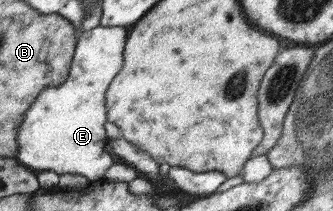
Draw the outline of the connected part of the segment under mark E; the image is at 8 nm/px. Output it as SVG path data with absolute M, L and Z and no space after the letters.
M99 26L89 31L83 31L73 54L70 72L63 84L49 85L39 92L35 101L29 105L23 121L16 130L16 159L35 173L51 170L61 174L77 174L88 178L92 183L104 178L106 170L113 164L113 156L105 150L109 143L106 136L107 105L105 96L108 86L115 76L123 69L123 47L126 44L130 28Z

